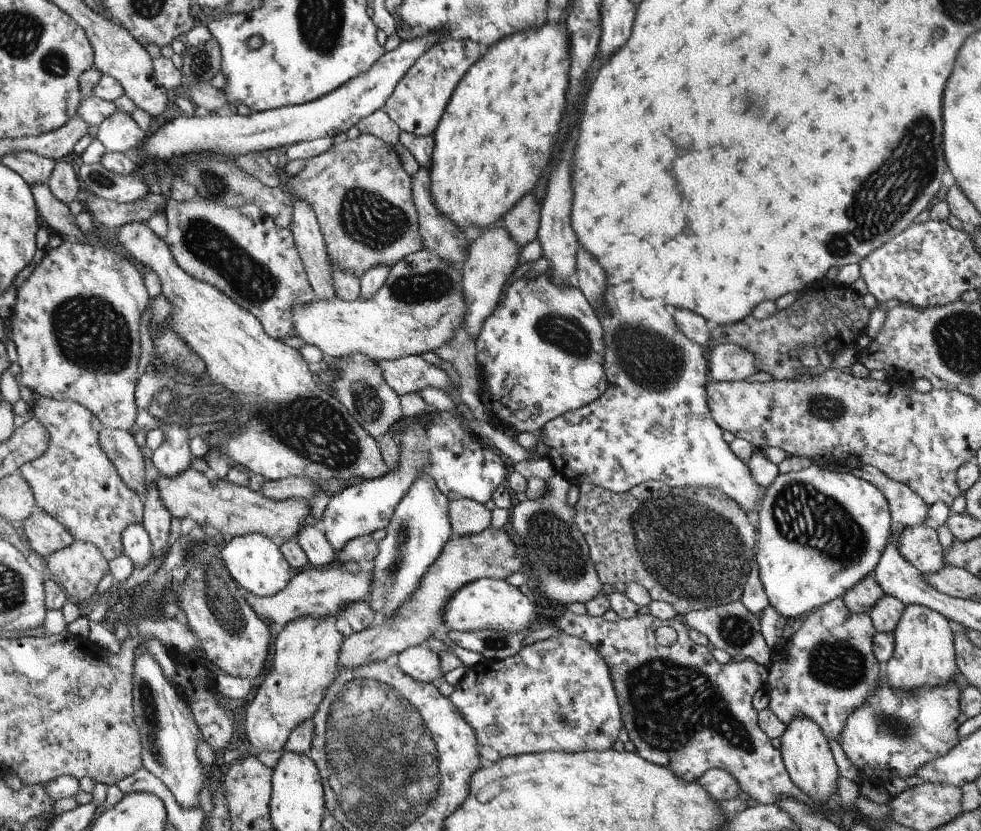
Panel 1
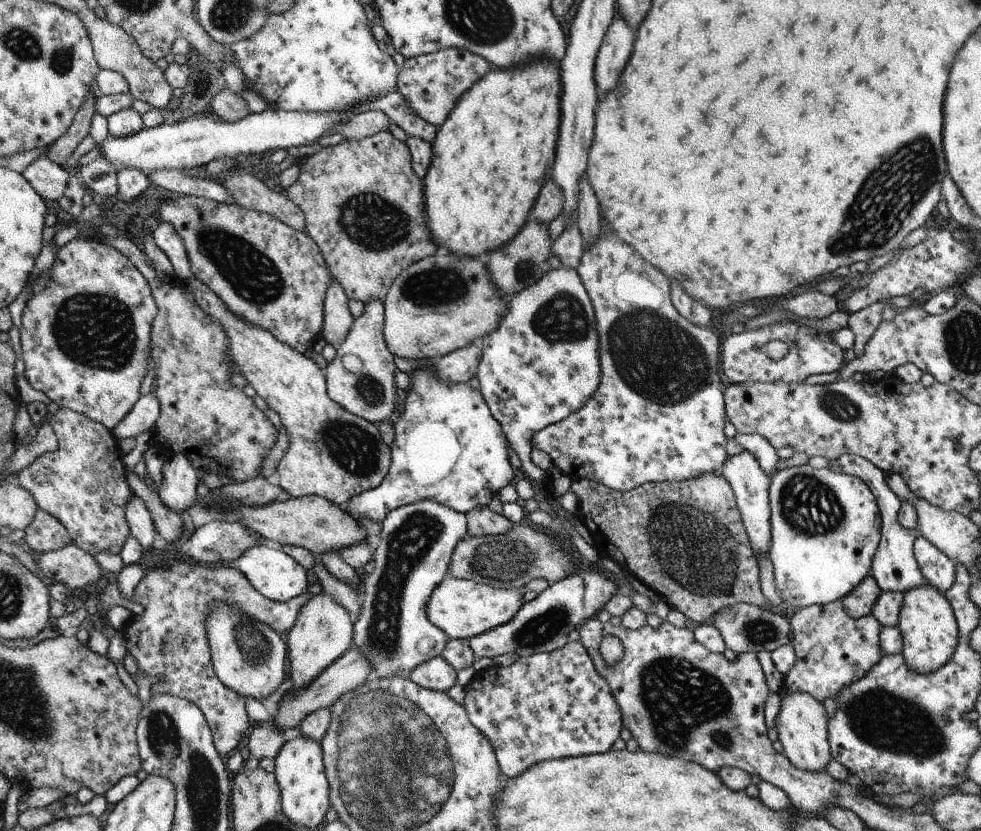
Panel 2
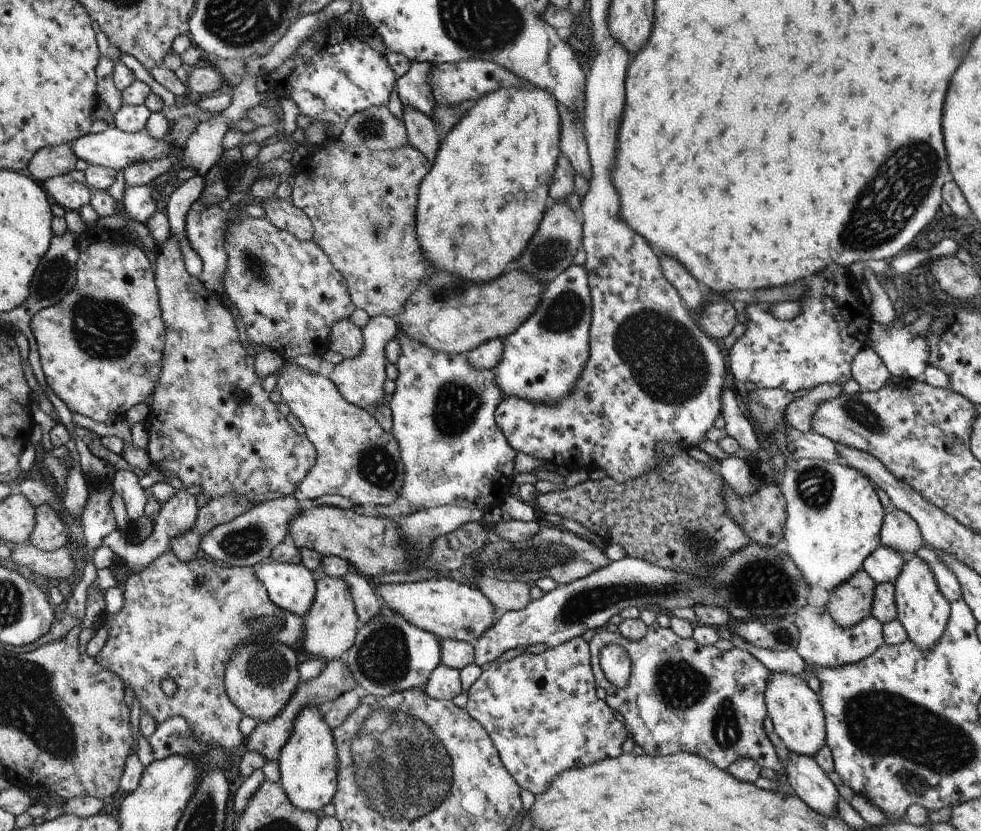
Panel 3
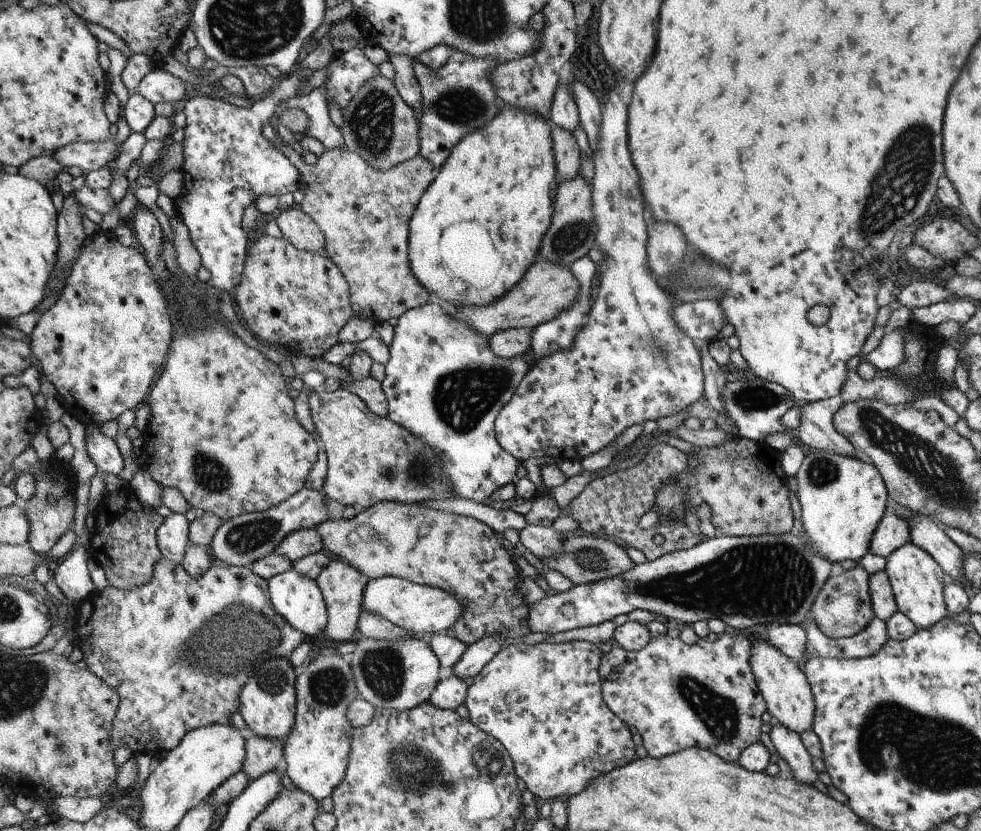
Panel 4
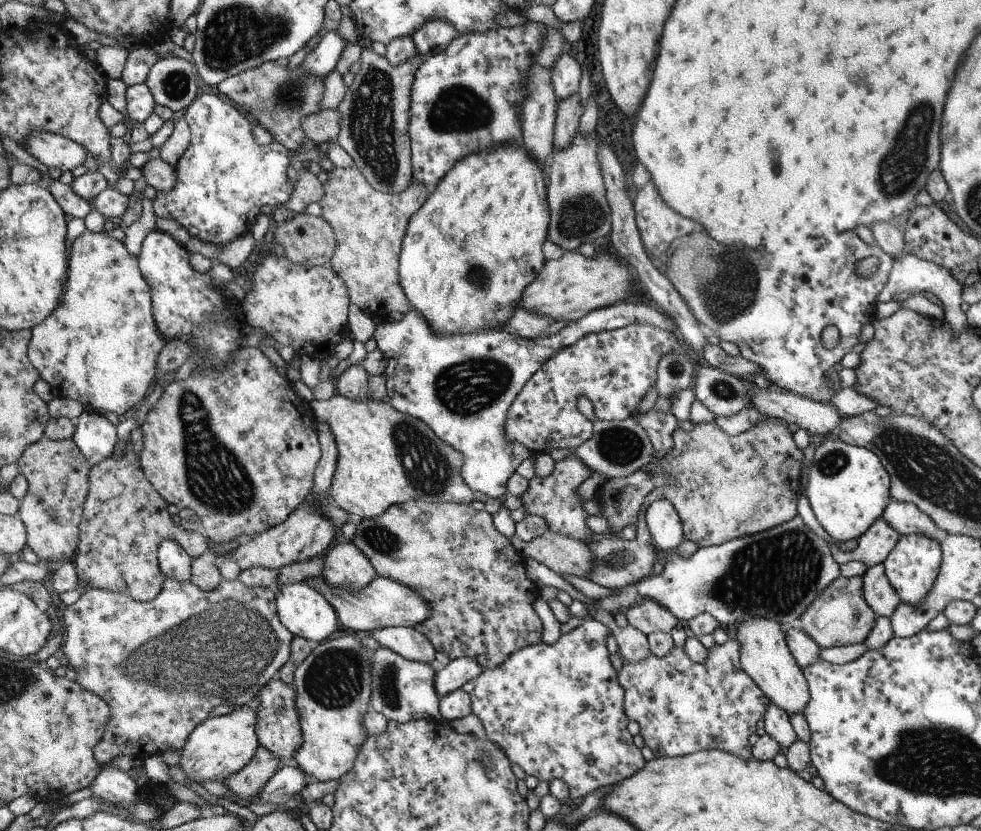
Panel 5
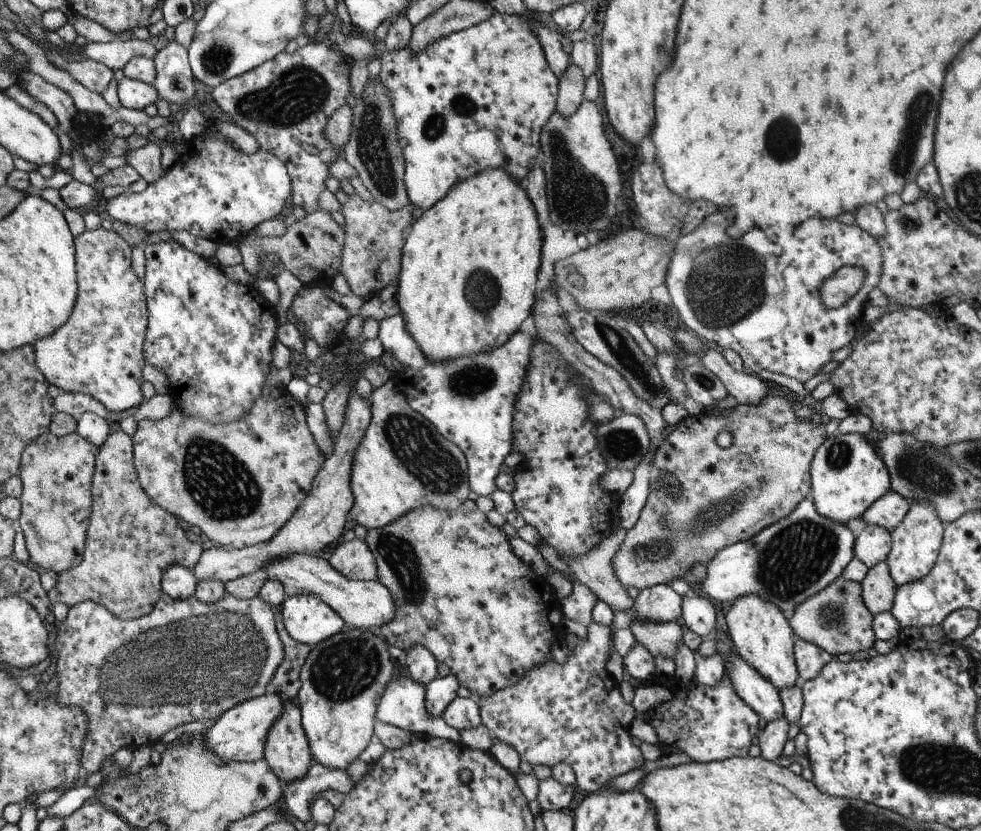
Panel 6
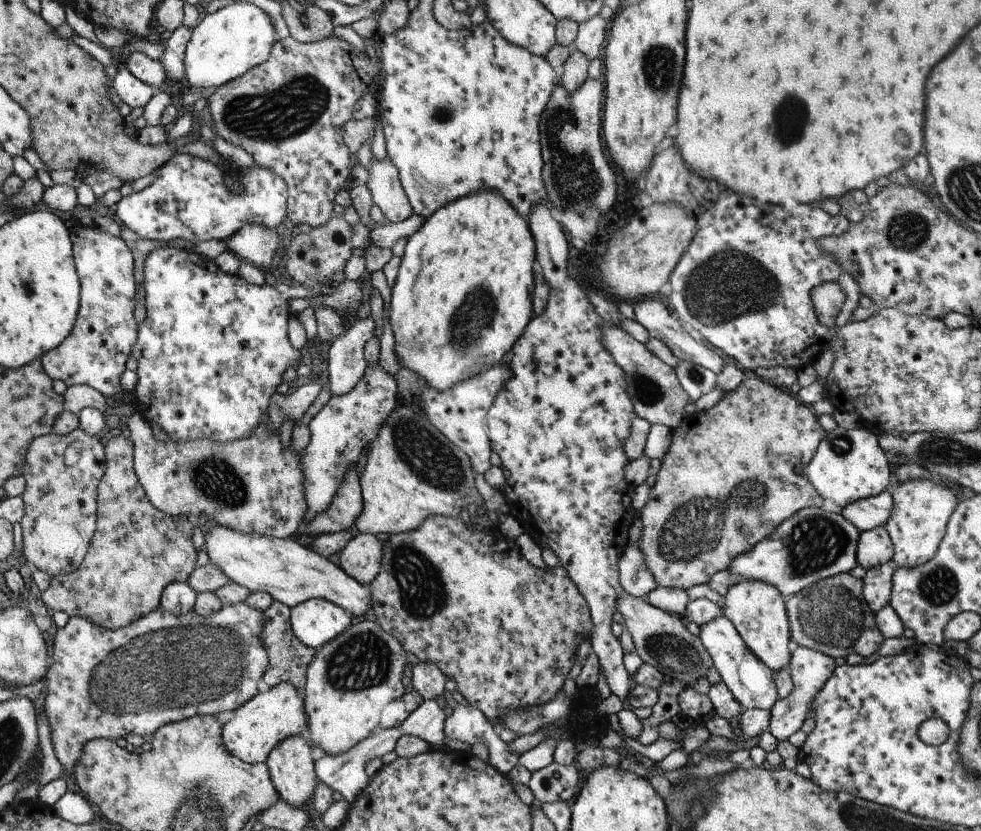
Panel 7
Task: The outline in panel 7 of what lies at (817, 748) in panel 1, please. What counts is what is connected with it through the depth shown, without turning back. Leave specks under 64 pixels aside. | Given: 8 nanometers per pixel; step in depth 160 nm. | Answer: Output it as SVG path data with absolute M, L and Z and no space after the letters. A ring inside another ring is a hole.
M756 579L735 582L726 593L723 615L734 624L747 648L755 657L762 659L766 666L774 672L789 666L791 632L785 599L778 588Z

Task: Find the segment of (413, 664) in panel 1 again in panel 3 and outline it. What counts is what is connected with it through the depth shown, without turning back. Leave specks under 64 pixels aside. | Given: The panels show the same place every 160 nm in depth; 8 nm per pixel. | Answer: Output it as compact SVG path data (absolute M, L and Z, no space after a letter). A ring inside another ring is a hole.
M442 663L422 689L434 699L452 701L463 692L459 671Z

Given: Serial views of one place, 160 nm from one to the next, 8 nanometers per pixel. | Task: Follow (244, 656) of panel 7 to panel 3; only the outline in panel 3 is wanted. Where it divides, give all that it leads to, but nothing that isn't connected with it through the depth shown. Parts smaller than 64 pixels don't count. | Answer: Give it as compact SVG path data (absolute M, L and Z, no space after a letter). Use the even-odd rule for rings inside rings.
M172 551L162 554L140 576L129 574L125 584L124 608L118 614L105 613L100 616L100 624L94 627L106 628L108 640L95 657L105 668L126 682L126 688L134 690L134 699L140 702L141 712L154 718L154 722L165 722L168 718L182 716L189 720L197 738L206 746L222 748L226 754L235 756L236 748L242 742L238 724L244 713L232 704L224 686L224 668L230 654L253 639L282 642L294 646L304 638L303 620L292 612L283 611L269 598L264 584L257 578L254 567L218 566L205 558L194 558L182 562ZM162 680L172 680L176 684L174 696L166 696L162 691Z

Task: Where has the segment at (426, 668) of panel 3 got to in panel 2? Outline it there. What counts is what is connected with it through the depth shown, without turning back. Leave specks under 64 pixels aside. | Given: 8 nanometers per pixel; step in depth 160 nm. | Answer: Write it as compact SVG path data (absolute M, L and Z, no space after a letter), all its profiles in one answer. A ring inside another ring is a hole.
M424 499L389 512L380 525L380 534L374 544L374 570L364 579L361 611L355 620L353 634L353 647L369 659L372 667L366 681L409 676L417 666L444 652L450 638L429 621L427 606L433 590L448 576L454 549L468 534L468 515L432 499Z

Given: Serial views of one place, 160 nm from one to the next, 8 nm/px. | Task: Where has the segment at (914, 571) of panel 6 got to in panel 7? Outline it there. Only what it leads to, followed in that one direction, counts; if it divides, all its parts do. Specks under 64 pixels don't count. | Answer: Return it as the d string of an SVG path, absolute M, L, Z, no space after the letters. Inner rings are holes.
M910 479L898 483L893 492L893 505L885 527L893 542L892 563L912 568L928 562L936 554L940 541L944 538L951 514L956 508L957 492L934 479Z

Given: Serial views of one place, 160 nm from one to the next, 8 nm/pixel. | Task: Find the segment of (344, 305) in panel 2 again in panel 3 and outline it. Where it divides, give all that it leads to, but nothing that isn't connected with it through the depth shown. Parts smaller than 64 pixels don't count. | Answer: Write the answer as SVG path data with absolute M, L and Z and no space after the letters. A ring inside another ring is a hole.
M350 317L342 318L333 326L329 350L340 353L344 359L354 358L362 350L362 342L361 328Z

